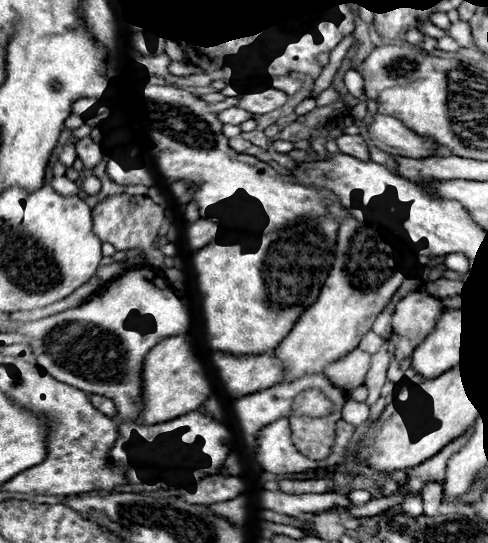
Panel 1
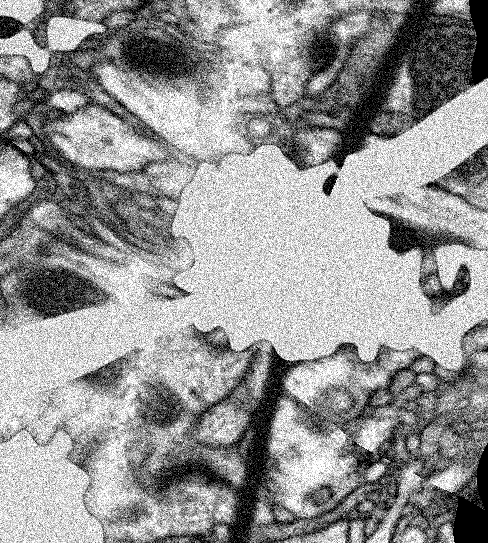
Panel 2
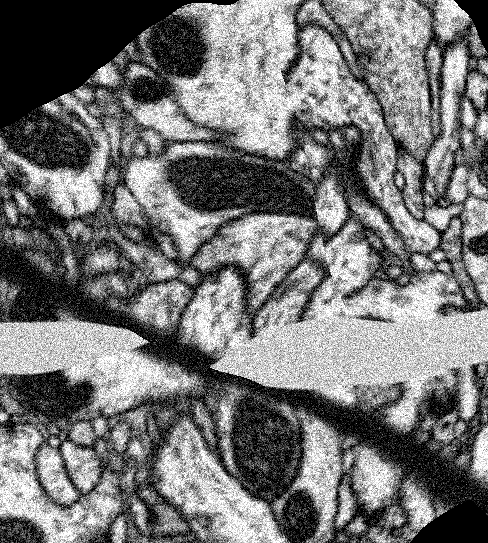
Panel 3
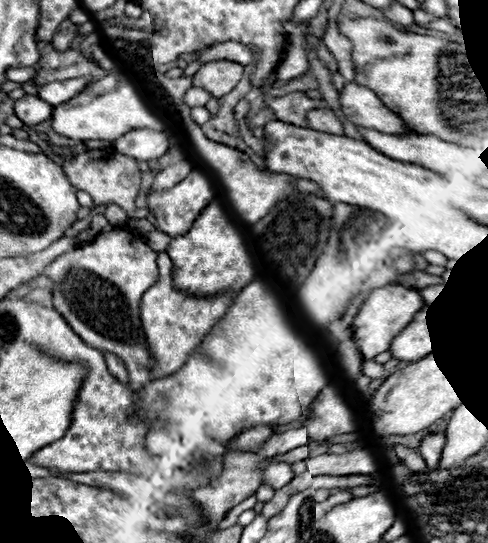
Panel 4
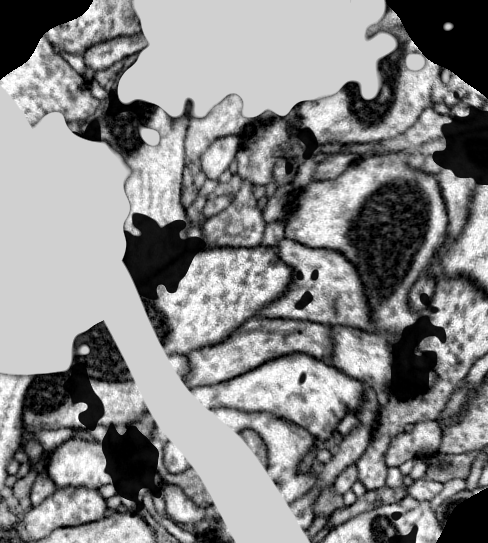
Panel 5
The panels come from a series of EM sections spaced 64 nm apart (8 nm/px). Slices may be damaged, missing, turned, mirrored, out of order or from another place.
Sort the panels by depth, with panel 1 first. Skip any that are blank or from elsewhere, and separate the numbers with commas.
1, 4, 5, 3, 2

